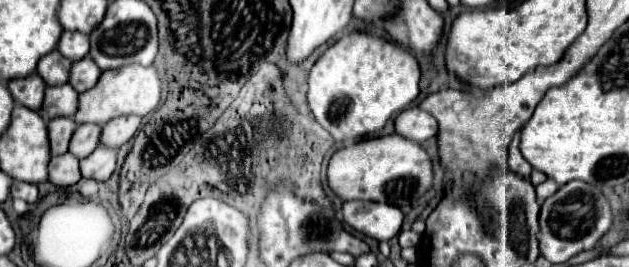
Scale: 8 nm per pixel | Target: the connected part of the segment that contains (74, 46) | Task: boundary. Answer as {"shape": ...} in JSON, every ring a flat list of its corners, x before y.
{"shape":[[65,31,65,33,61,33,61,39,59,39,59,43,57,43,57,49,59,49,59,53,63,53,63,57,67,57,69,61,79,61,79,59,83,59,85,55,87,55,87,49,89,49,89,45,87,45,87,35,83,35,83,33,69,33,69,31]]}

